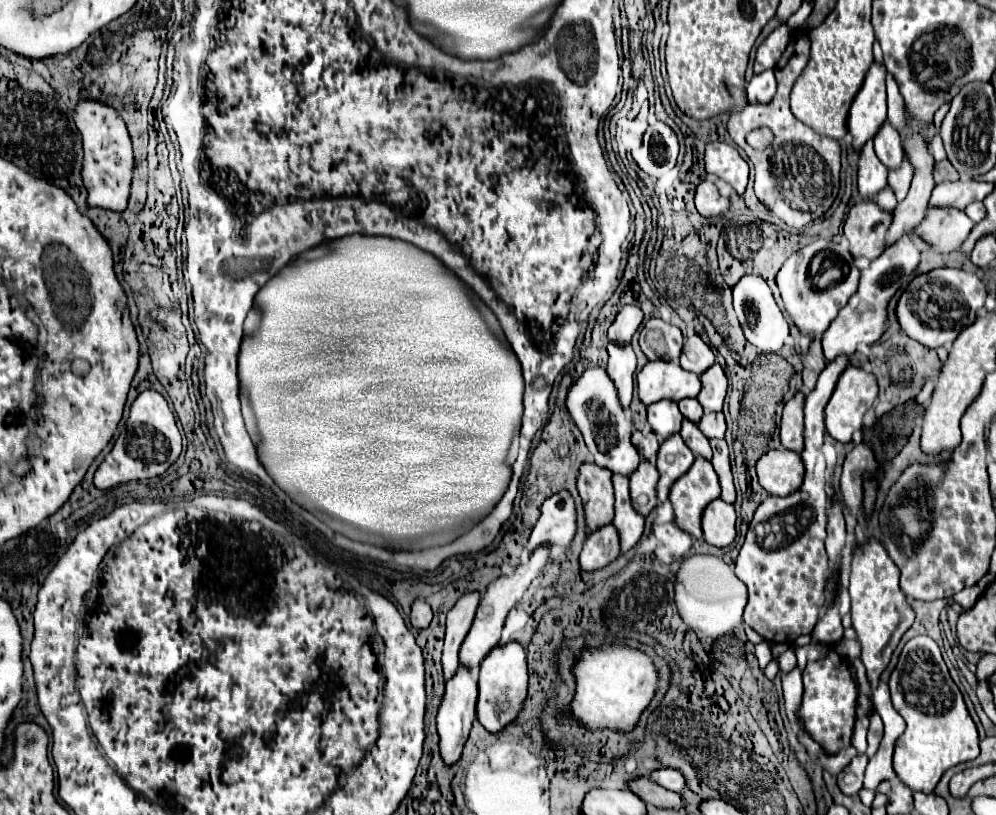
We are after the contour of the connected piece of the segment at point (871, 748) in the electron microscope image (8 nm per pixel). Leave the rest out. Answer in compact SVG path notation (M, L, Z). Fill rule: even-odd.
M872 712L870 716L870 730L868 730L868 750L866 750L866 756L872 758L876 754L876 748L880 746L880 740L882 740L882 720L876 712Z

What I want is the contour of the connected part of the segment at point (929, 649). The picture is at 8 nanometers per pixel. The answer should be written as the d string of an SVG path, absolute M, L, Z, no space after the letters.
M916 636L906 642L888 684L892 704L908 724L896 742L894 772L912 792L932 792L948 768L974 760L980 754L976 724L948 674L938 644L930 636Z

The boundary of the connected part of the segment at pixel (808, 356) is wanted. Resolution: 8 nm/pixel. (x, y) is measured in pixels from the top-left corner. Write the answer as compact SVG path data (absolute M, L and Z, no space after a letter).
M820 337L810 342L808 350L804 352L804 365L802 370L803 386L801 390L807 395L816 385L820 372L825 367L825 358L822 356L822 345Z

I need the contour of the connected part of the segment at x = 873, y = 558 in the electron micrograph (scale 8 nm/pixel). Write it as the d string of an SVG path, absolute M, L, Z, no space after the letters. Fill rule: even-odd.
M868 538L856 546L848 586L852 598L852 626L862 644L862 662L866 666L866 676L872 684L872 690L878 686L880 674L888 666L890 656L898 646L902 634L914 622L914 612L898 586L898 578L900 570L876 538Z

